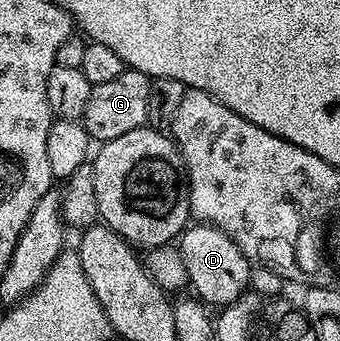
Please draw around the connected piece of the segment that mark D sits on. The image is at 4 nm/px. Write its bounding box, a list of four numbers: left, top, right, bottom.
[177,224,252,307]

